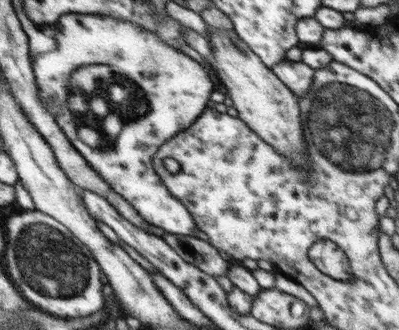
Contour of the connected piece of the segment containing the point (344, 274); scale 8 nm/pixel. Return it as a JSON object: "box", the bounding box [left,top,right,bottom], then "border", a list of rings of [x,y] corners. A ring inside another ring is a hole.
{"box":[308,241,351,282],"border":[[[331,241],[315,242],[309,249],[308,257],[319,271],[332,279],[347,282],[351,278],[349,260],[345,257],[345,253]]]}

